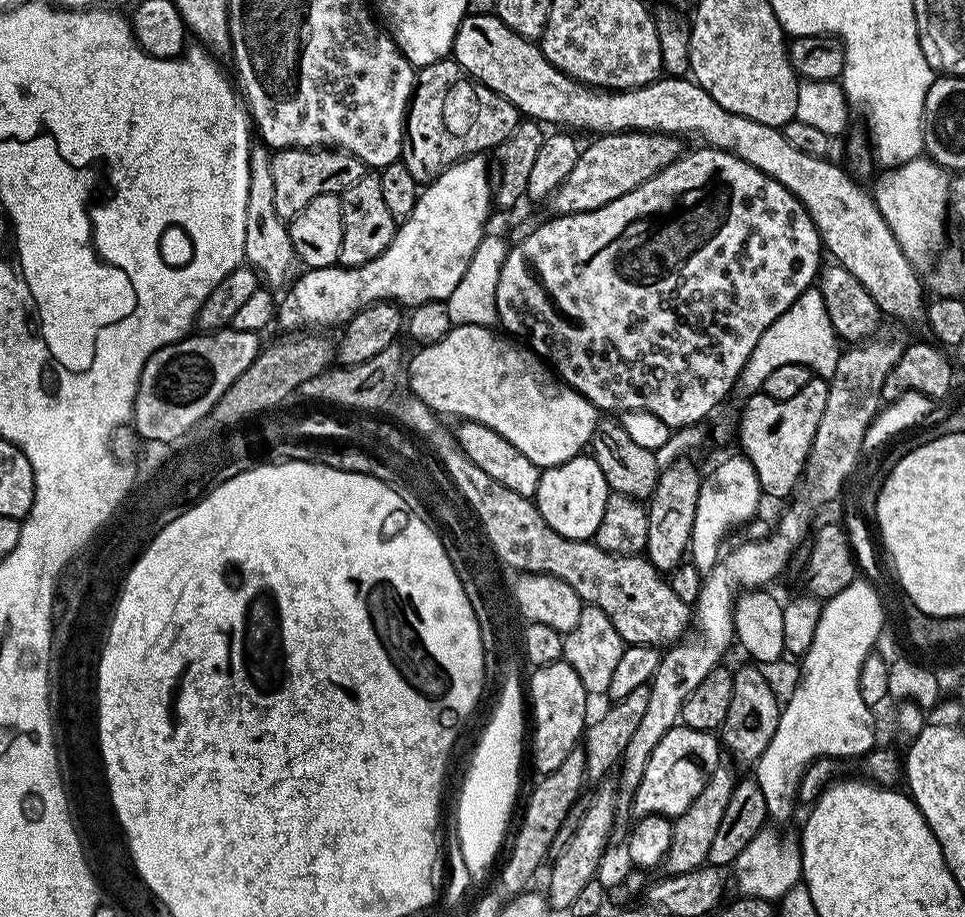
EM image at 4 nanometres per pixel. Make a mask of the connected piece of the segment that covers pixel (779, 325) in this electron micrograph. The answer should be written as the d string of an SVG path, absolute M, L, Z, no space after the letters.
M810 287L768 327L762 338L758 338L758 346L754 346L740 375L739 391L744 391L744 394L759 393L763 389L760 387L764 380L770 379L779 368L788 368L791 364L805 364L816 371L813 373L817 377L831 378L834 374L832 340L834 341L834 333L828 323L820 289Z

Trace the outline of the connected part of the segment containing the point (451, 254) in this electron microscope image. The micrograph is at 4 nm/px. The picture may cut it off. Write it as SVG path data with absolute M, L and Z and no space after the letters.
M477 154L475 156L465 156L463 160L457 162L457 164L452 164L448 167L442 175L440 175L437 180L433 180L431 184L427 185L421 191L418 202L414 206L412 213L402 221L402 223L397 227L394 238L390 242L390 246L386 246L386 250L382 250L382 254L378 254L378 258L374 258L370 262L366 262L361 266L361 268L346 268L343 266L333 266L331 268L310 268L301 271L299 275L291 281L290 287L284 293L288 292L279 301L275 319L280 320L280 324L284 328L292 328L288 330L312 330L312 328L317 324L318 329L326 330L322 328L328 328L331 324L337 324L337 326L343 326L347 324L348 320L354 315L358 314L358 310L362 310L366 306L371 304L376 304L379 300L391 300L401 306L415 306L421 304L422 302L430 302L431 300L442 300L447 301L448 296L454 293L454 288L458 286L458 282L462 279L462 274L466 272L467 266L470 265L470 260L474 256L474 250L477 249L478 244L481 239L486 235L486 228L484 228L484 223L488 220L488 211L493 211L494 205L492 202L492 194L494 191L493 181L490 179L490 172L488 176L488 164L484 161L485 157L483 155Z

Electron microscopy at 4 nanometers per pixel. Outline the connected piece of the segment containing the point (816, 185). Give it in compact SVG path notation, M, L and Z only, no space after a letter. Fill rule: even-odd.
M469 13L465 16L456 31L450 54L473 80L479 81L499 96L506 98L523 117L542 124L550 122L556 124L552 126L590 130L592 134L640 131L666 132L679 136L695 133L702 136L709 147L729 152L747 164L755 166L759 172L766 173L768 177L774 178L780 185L786 186L791 193L795 194L803 202L804 209L810 214L811 220L820 232L820 242L826 249L827 255L829 252L835 263L850 270L850 274L854 274L854 278L858 278L858 282L866 286L866 294L874 298L874 302L885 317L893 316L896 319L893 321L903 322L905 325L916 324L919 320L921 323L925 319L926 295L924 296L924 288L920 285L920 276L916 273L919 272L917 265L906 258L902 246L898 246L898 238L894 238L889 224L882 218L875 199L856 184L858 182L851 173L845 167L840 168L830 162L831 159L827 157L813 158L810 154L801 153L786 141L781 129L726 111L706 90L702 90L700 84L689 77L662 76L644 87L617 90L597 89L592 85L580 84L550 63L535 41L524 39L514 33L514 30L510 30L501 19L495 16L495 13L490 15Z

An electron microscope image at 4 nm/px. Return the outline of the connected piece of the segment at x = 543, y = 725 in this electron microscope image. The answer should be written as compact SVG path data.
M563 659L537 668L531 674L532 681L528 684L528 692L532 695L530 758L532 754L532 764L537 768L537 773L547 774L558 770L566 754L581 743L589 719L590 693L582 686L582 678L574 674L574 666L565 664Z

